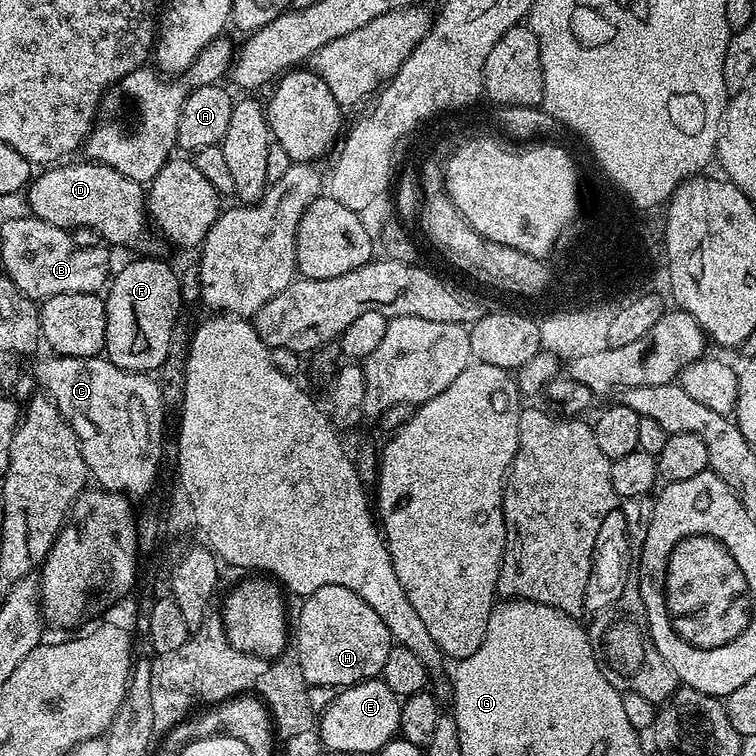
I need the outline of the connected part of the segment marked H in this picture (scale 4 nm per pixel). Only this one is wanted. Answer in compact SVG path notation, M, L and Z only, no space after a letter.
M322 586L322 590L314 590L314 594L303 597L301 604L304 605L301 606L300 617L296 620L296 651L294 651L294 656L299 661L301 672L308 685L330 686L339 690L349 688L351 684L357 684L363 680L377 679L383 673L386 666L386 654L390 654L390 650L394 647L392 635L386 622L382 622L382 618L378 618L378 614L374 614L374 610L370 610L370 606L366 606L366 602L362 602L362 598L358 598L358 594L354 594L354 590L346 590L346 586Z

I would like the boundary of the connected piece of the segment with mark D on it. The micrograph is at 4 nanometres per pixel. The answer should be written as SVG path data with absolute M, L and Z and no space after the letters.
M83 163L45 167L41 171L44 173L41 176L39 173L26 189L27 211L42 222L50 222L50 226L94 230L101 241L109 245L117 244L120 248L146 247L152 236L148 233L150 217L145 189L137 180L126 178L126 174L118 174L118 170L110 166Z

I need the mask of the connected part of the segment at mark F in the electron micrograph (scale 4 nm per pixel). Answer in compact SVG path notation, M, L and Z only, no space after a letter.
M132 260L120 273L111 277L110 283L107 285L106 293L103 297L104 309L106 310L106 342L104 343L103 355L114 366L118 366L122 370L130 370L131 372L146 372L149 374L155 373L157 369L163 364L163 360L166 358L167 346L170 343L170 332L174 328L174 322L177 315L179 315L182 309L182 297L181 297L181 277L176 277L176 272L168 264L163 264L160 260Z

